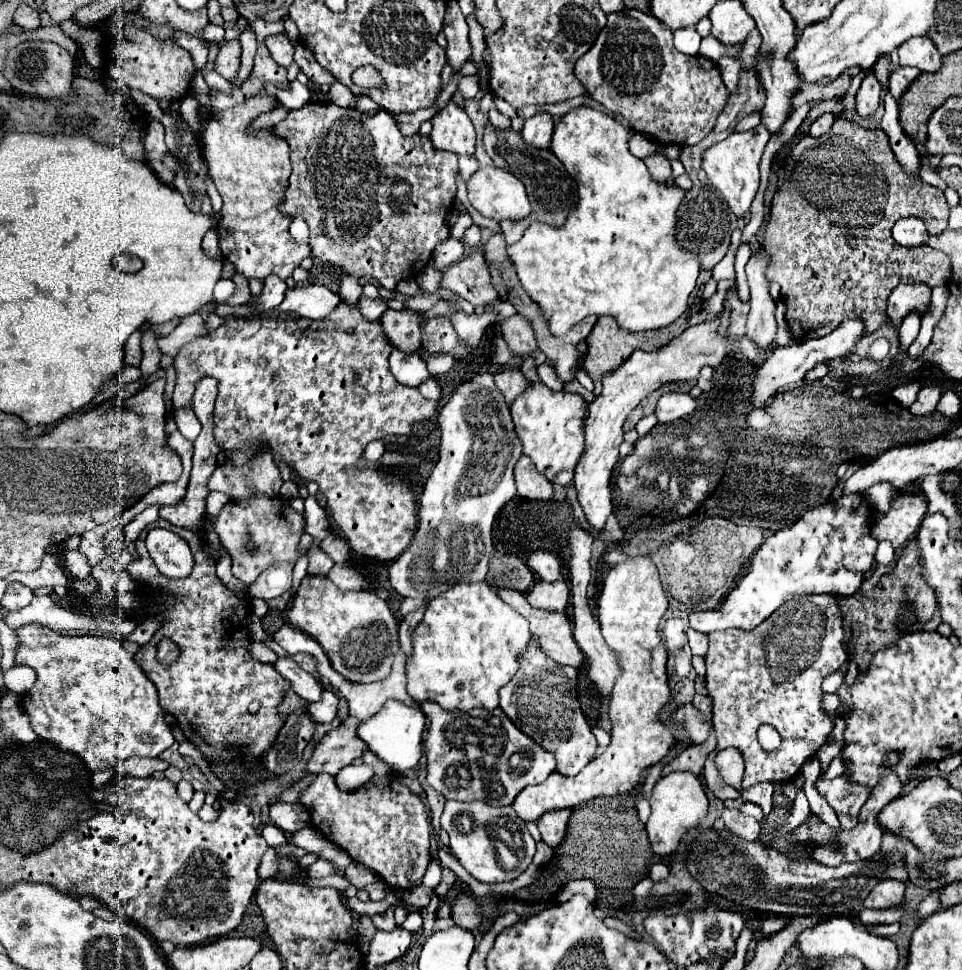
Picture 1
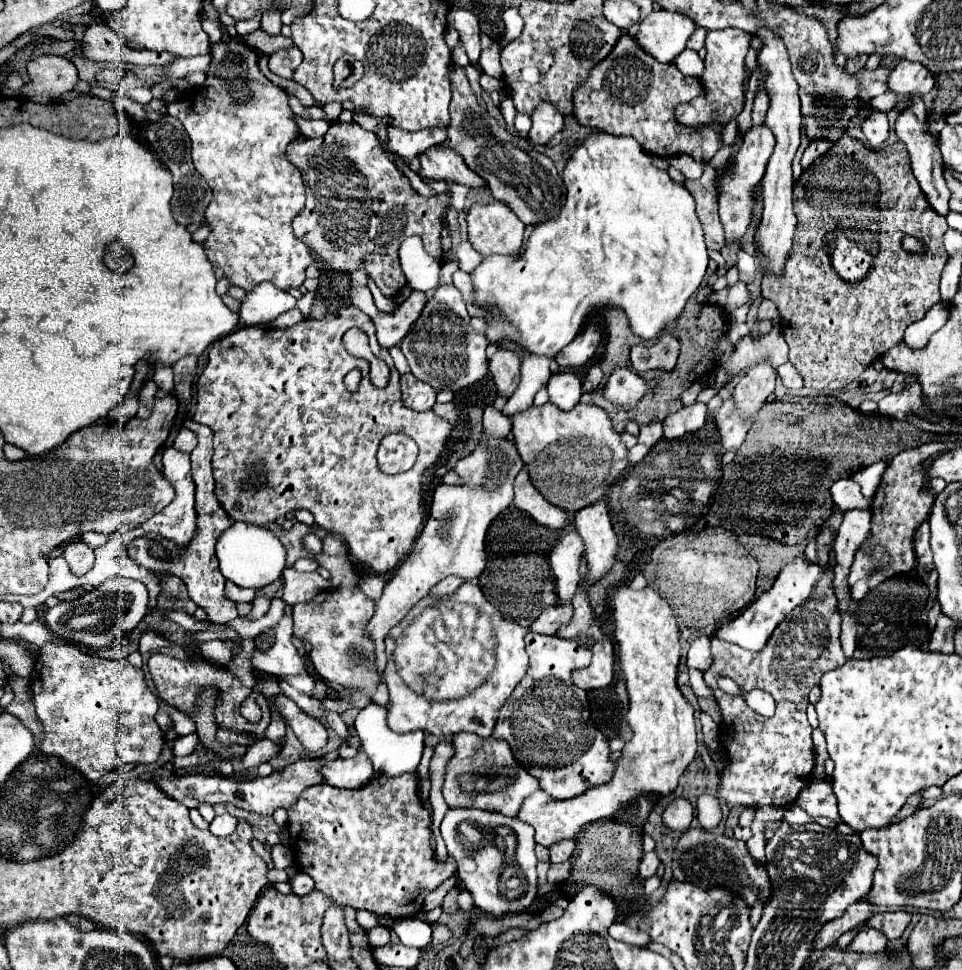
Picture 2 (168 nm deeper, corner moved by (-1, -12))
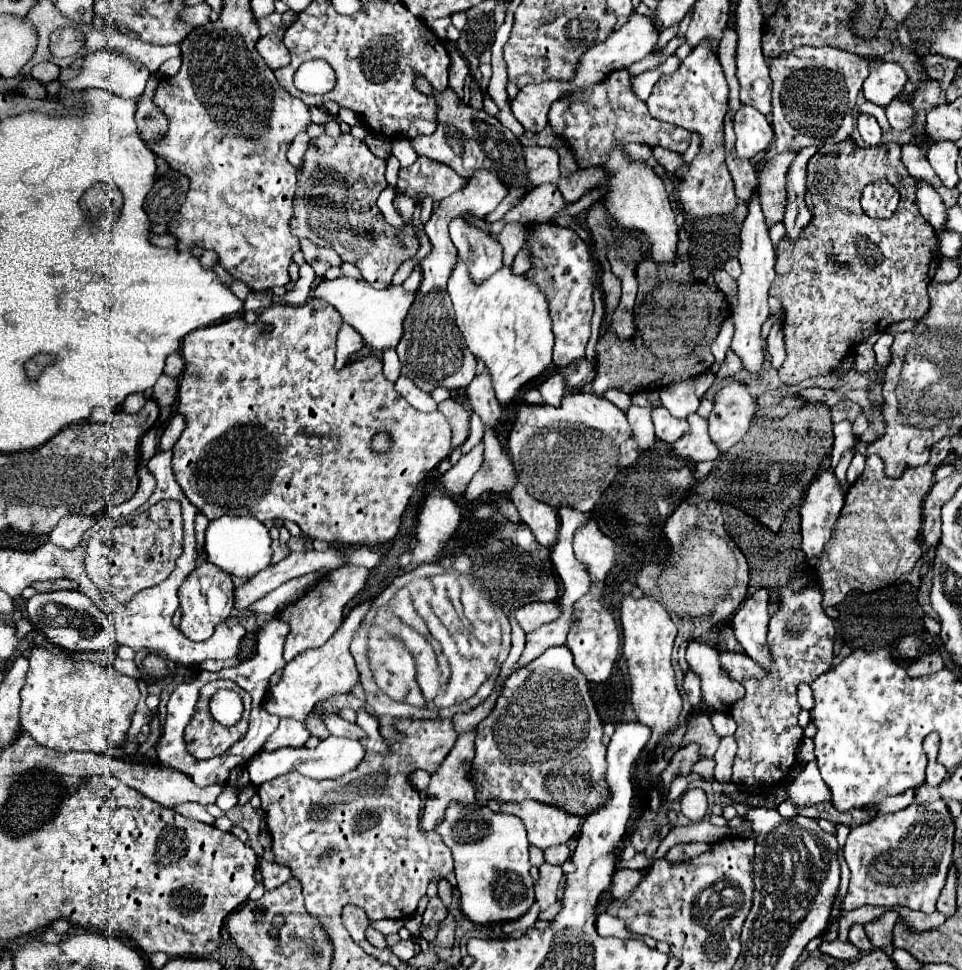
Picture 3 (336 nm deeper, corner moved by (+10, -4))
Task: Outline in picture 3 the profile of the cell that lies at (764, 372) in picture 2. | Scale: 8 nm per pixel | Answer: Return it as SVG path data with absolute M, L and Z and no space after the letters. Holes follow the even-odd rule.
M732 379L714 393L714 409L708 417L710 437L718 443L722 453L746 435L754 413L756 403L746 383Z

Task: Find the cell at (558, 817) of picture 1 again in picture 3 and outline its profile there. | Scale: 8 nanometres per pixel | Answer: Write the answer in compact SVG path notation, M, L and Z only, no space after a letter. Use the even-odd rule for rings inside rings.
M552 845L550 849L544 851L544 857L550 865L560 865L570 857L570 849L568 845Z

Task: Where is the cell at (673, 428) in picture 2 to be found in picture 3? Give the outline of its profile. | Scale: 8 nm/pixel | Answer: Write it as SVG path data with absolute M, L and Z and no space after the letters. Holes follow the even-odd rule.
M664 407L654 409L652 419L654 419L654 427L656 427L656 437L670 445L688 431L688 421L672 417Z

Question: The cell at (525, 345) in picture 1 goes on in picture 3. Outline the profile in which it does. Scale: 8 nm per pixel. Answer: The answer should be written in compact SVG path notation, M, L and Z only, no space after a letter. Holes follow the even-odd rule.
M480 373L474 377L474 381L466 387L466 395L472 403L472 411L482 417L484 423L496 425L500 419L500 403L494 399L494 387L490 385L490 373Z

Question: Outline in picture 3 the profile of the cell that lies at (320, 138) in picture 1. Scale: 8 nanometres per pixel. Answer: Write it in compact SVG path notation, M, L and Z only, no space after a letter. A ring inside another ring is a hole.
M350 131L338 137L324 133L310 139L302 167L296 169L298 189L290 221L290 229L298 239L304 237L320 247L334 249L342 261L354 263L374 289L386 289L396 269L420 249L414 227L410 223L402 229L388 225L376 205L380 193L388 187L384 173L386 159L376 157L366 143L356 139ZM398 243L404 243L408 251L400 251Z

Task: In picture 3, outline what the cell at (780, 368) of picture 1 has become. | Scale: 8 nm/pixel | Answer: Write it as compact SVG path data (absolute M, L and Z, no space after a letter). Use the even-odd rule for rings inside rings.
M698 413L688 415L688 423L690 429L686 435L680 437L680 441L676 441L672 445L674 453L686 459L692 459L694 463L700 461L714 461L718 459L718 445L714 445L714 441L710 441L708 437L708 419L700 417Z

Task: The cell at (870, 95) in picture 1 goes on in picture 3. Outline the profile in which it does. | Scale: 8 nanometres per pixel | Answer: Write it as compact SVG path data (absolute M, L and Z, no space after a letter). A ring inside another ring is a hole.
M862 113L858 117L858 131L860 131L860 135L862 135L862 139L864 139L866 145L872 145L874 147L874 145L880 143L882 129L880 129L880 125L878 125L878 121L876 121L874 115Z

